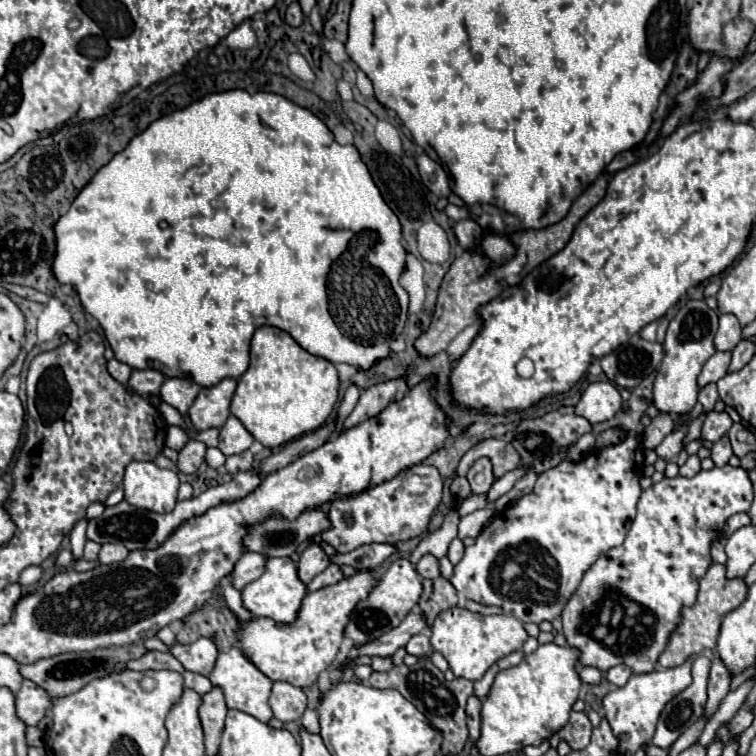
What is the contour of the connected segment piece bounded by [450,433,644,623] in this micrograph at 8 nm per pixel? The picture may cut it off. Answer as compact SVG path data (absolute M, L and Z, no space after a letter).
M636 433L612 447L602 447L590 451L580 461L564 459L560 465L544 471L532 493L522 495L516 503L500 511L492 523L476 537L476 543L466 547L464 557L454 565L454 575L450 583L456 591L464 593L468 599L500 607L504 613L514 615L522 623L542 623L554 621L570 595L576 591L584 571L608 549L620 547L626 539L628 525L636 517L640 489L640 475L644 469L644 453Z

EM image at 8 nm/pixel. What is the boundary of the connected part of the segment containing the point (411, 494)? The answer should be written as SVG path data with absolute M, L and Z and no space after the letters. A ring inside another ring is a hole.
M420 463L404 469L394 479L384 481L376 487L370 487L358 495L336 499L328 511L330 529L322 531L320 537L336 549L336 553L354 551L366 543L396 543L402 539L412 539L420 533L426 533L428 523L442 499L442 477L438 469ZM350 513L354 525L344 525L342 515Z

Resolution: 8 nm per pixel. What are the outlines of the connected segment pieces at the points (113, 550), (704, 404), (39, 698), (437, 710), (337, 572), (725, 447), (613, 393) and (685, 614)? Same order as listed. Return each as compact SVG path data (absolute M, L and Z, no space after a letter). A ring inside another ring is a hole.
M106 543L100 549L98 561L100 561L100 565L110 565L116 561L124 561L126 557L128 557L128 549L122 543Z
M708 383L708 385L704 385L700 391L698 391L698 403L696 403L696 407L686 415L686 417L682 417L680 421L682 423L686 423L686 421L692 421L692 419L696 419L700 413L704 413L704 411L712 411L714 409L714 403L716 403L716 399L718 399L718 391L716 391L716 385L714 383Z
M24 681L16 693L16 713L26 725L38 725L50 709L50 695L32 681Z
M420 661L414 667L398 665L392 667L386 673L372 673L370 675L370 685L376 689L396 689L408 699L418 711L422 711L430 723L444 733L444 743L442 743L442 753L452 755L460 753L466 739L468 739L468 729L466 729L466 701L472 695L472 681L456 677L454 681L446 681L444 673L436 669L430 661Z
M330 563L330 565L320 573L320 575L316 575L316 577L308 583L308 591L318 591L318 589L322 589L322 587L334 585L334 583L338 583L342 577L344 577L344 575L342 575L340 565Z
M724 435L724 437L720 437L720 439L712 445L712 461L716 463L716 467L724 467L730 457L732 457L730 439Z
M610 381L590 383L582 393L578 405L574 407L576 415L588 419L590 423L600 423L612 419L622 407L622 397Z
M712 565L708 573L700 579L700 591L698 591L698 601L692 607L686 607L682 611L682 623L676 627L676 631L670 635L666 651L660 655L658 665L662 667L676 667L682 665L688 657L698 655L702 649L714 649L722 617L736 609L744 599L746 599L748 587L744 579L728 579L726 577L726 567L724 565Z

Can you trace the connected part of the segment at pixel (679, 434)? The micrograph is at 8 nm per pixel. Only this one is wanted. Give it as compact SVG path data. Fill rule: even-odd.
M676 423L674 425L674 431L668 433L664 437L664 441L654 449L656 455L664 461L674 461L678 457L678 453L684 449L684 437L688 433L688 425L682 425L682 423Z

